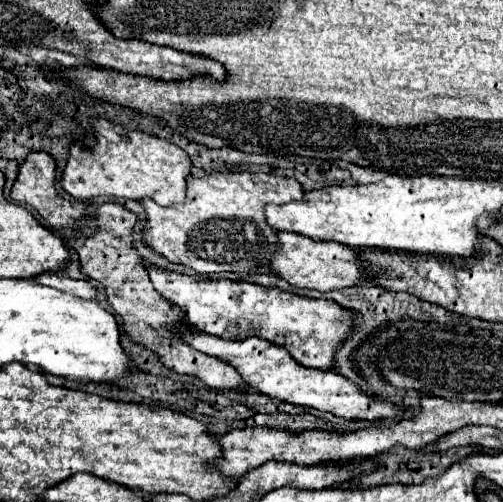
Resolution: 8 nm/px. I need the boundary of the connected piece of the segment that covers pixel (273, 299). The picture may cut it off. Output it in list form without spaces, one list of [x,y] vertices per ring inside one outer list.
[[[148,269],[154,289],[170,303],[184,309],[186,323],[198,331],[220,339],[246,339],[258,335],[288,349],[288,353],[304,367],[332,369],[336,353],[346,339],[360,327],[362,315],[328,299],[298,297],[278,287],[262,287],[246,281],[228,279],[198,279],[172,271]]]

